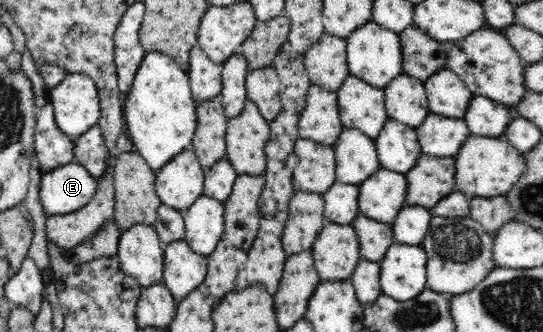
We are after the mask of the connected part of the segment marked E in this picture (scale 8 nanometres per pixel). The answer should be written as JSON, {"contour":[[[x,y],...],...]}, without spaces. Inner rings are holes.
{"contour":[[[69,163],[42,173],[40,202],[49,214],[62,215],[78,211],[94,196],[101,184],[83,165]]]}

